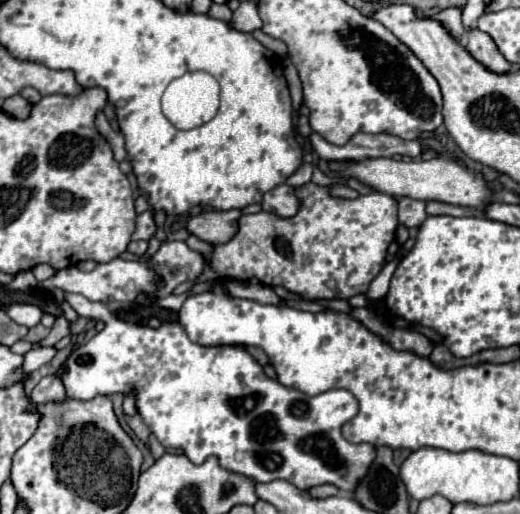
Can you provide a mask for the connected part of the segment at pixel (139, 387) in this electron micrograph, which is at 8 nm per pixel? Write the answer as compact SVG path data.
M68 294L66 300L80 316L104 322L104 330L68 358L68 372L62 380L70 398L90 400L98 394L134 394L142 422L164 448L182 450L194 464L202 464L208 456L218 456L226 470L250 476L256 482L282 478L292 480L300 490L332 484L340 492L352 494L368 474L376 448L372 444L352 444L342 436L342 426L358 414L358 400L348 390L308 396L268 378L264 368L242 346L200 346L188 340L180 322L164 322L160 328L150 328L114 318L102 302L90 302L80 294Z

